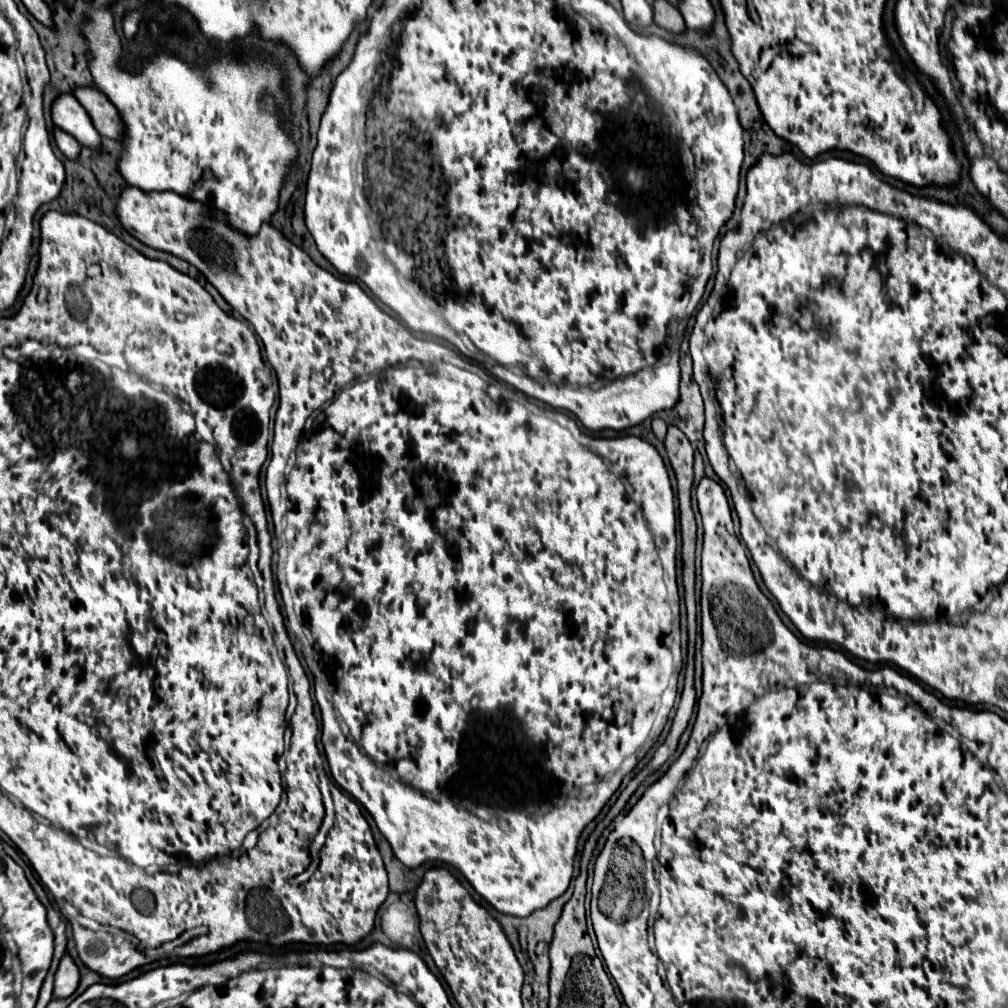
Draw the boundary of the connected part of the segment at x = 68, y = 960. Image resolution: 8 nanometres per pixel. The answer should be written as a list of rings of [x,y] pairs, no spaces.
[[[65,952],[65,956],[61,958],[61,964],[55,972],[55,990],[53,996],[55,998],[67,998],[75,992],[79,984],[79,968],[75,966],[73,958]]]

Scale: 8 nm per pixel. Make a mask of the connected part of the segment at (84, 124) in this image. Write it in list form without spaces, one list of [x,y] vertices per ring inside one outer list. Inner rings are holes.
[[[63,94],[53,104],[53,122],[67,134],[75,136],[83,146],[89,148],[101,148],[101,134],[93,128],[93,122],[89,122],[89,114],[81,104],[77,104],[77,98],[71,94]]]

